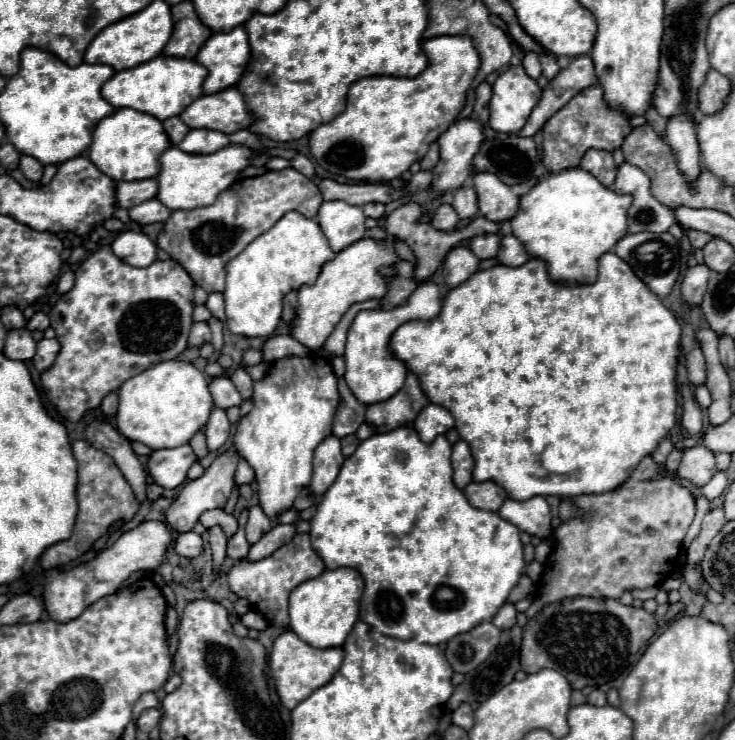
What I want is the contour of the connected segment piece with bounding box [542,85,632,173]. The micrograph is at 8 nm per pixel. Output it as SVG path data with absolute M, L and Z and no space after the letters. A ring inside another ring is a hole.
M600 85L586 87L584 91L574 95L556 115L552 115L546 121L546 125L542 129L542 137L544 137L542 163L552 173L560 173L564 169L574 169L580 165L580 159L588 149L600 149L600 151L612 153L614 149L618 149L622 145L624 137L630 131L632 131L630 119L606 107L606 103L602 99L602 87ZM620 127L622 127L622 139L620 139Z

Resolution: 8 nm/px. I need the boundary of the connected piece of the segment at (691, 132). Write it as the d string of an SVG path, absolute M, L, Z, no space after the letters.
M680 115L678 119L668 119L666 127L666 143L672 147L678 169L686 177L688 183L694 183L700 173L700 149L696 141L696 129L688 115Z

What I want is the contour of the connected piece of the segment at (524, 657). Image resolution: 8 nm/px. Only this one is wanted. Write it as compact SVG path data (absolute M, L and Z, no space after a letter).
M572 597L550 603L524 627L520 669L524 673L534 673L546 667L554 669L568 679L572 689L582 689L586 685L602 687L620 675L630 673L656 627L654 613L626 607L616 599Z

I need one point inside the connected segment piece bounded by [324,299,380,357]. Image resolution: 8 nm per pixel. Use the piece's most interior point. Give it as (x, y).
(335, 345)

